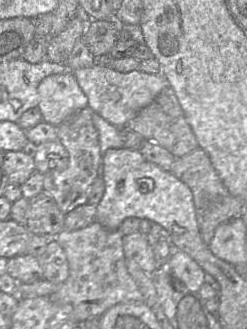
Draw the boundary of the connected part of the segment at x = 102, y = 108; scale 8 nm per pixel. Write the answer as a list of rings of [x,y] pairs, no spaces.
[[[95,63],[89,67],[76,69],[73,74],[88,98],[88,106],[95,112],[93,122],[99,134],[102,160],[108,149],[124,148],[120,128],[125,128],[140,110],[148,106],[164,88],[169,86],[164,75],[149,74],[141,71],[140,68],[120,72]]]

